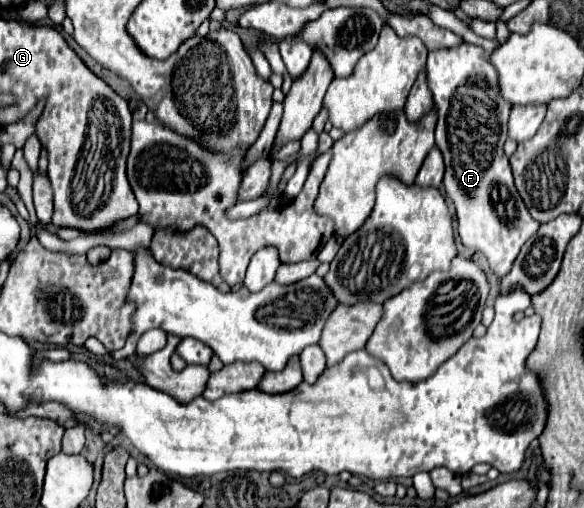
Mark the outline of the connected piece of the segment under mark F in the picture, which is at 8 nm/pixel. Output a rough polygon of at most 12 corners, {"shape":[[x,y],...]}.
{"shape":[[478,45],[430,51],[460,241],[502,279],[540,227]]}

